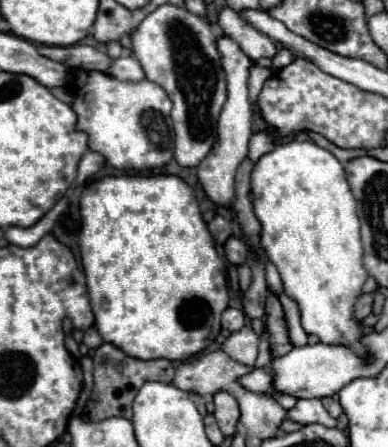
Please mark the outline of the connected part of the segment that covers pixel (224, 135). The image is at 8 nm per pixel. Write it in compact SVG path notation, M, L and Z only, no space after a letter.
M221 34L217 38L217 50L221 54L221 66L223 66L223 72L225 72L225 78L227 78L227 102L221 110L221 116L219 116L219 124L217 124L217 142L213 144L211 152L207 154L207 158L197 166L197 176L199 176L199 182L205 190L205 194L215 202L215 204L221 204L221 206L229 206L233 202L233 178L235 178L235 172L237 172L237 166L245 160L247 156L247 144L249 144L249 138L251 138L251 104L249 104L249 98L247 98L247 82L249 82L249 72L251 72L251 66L253 66L253 60L239 48L239 44Z

